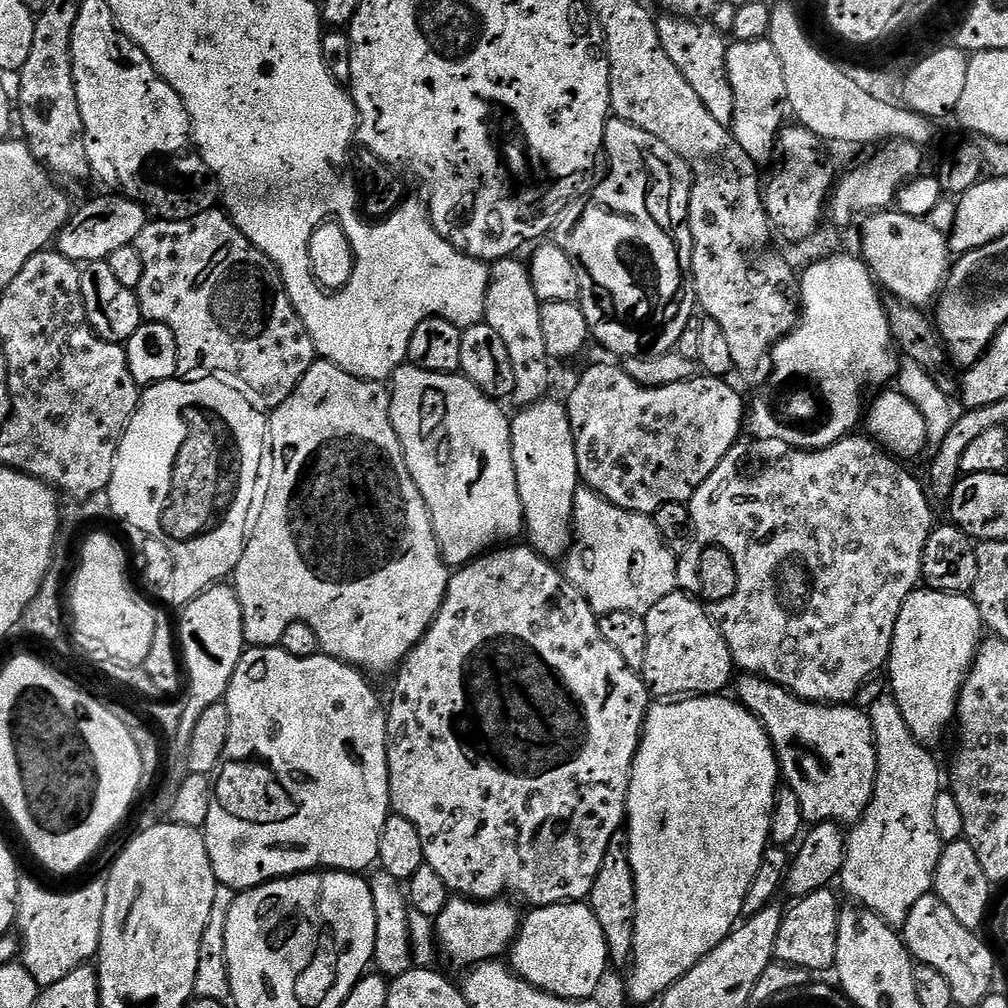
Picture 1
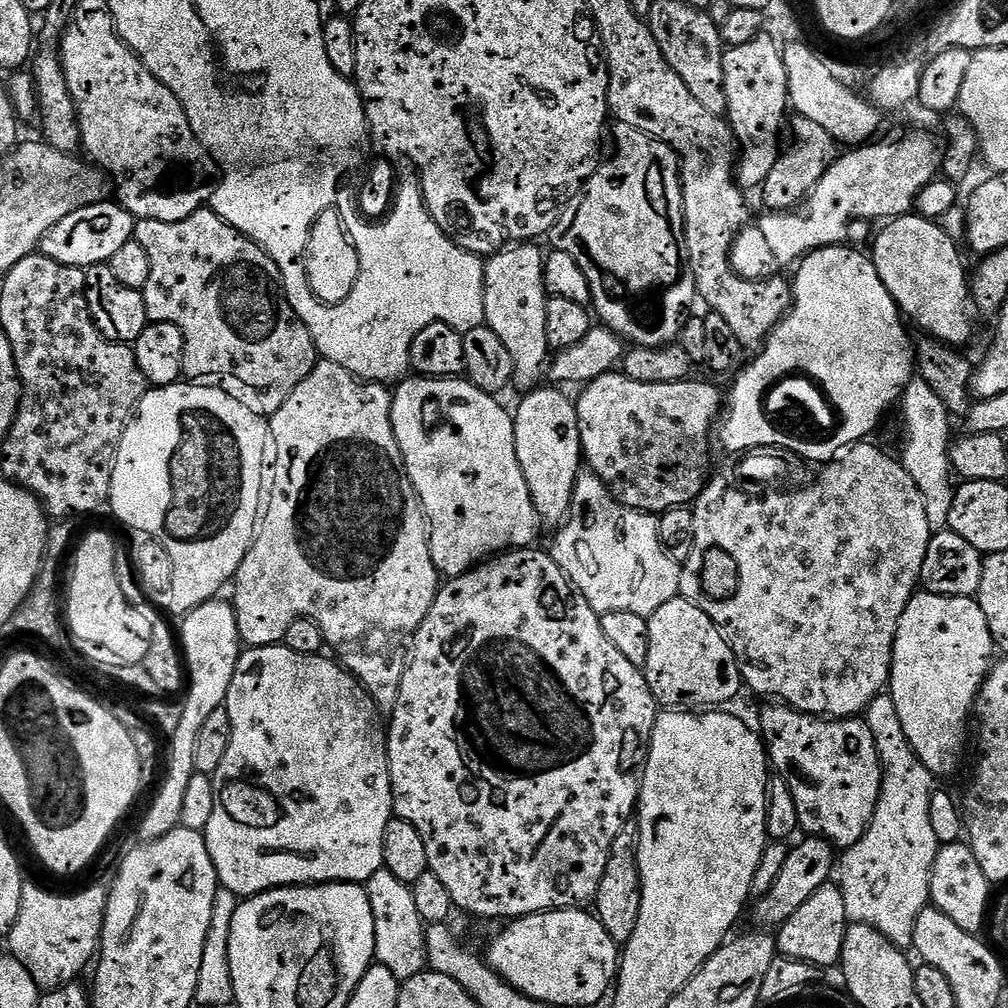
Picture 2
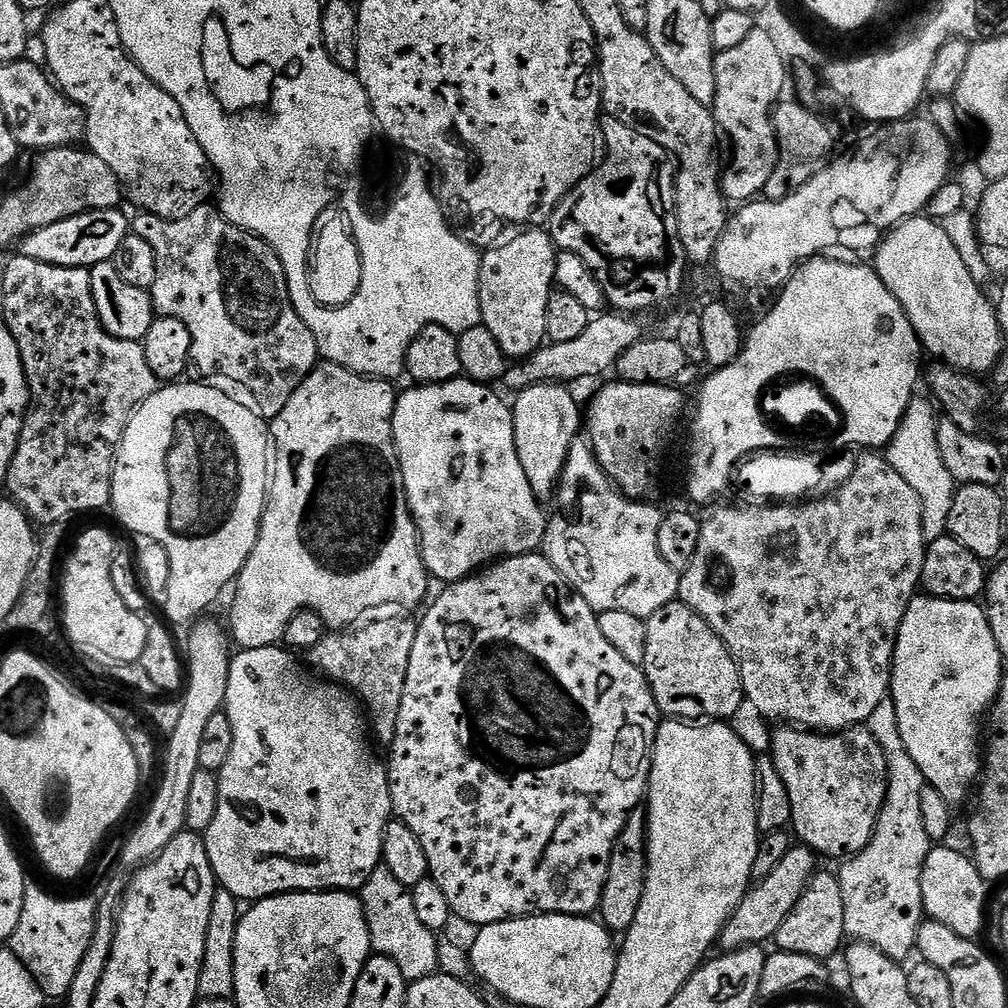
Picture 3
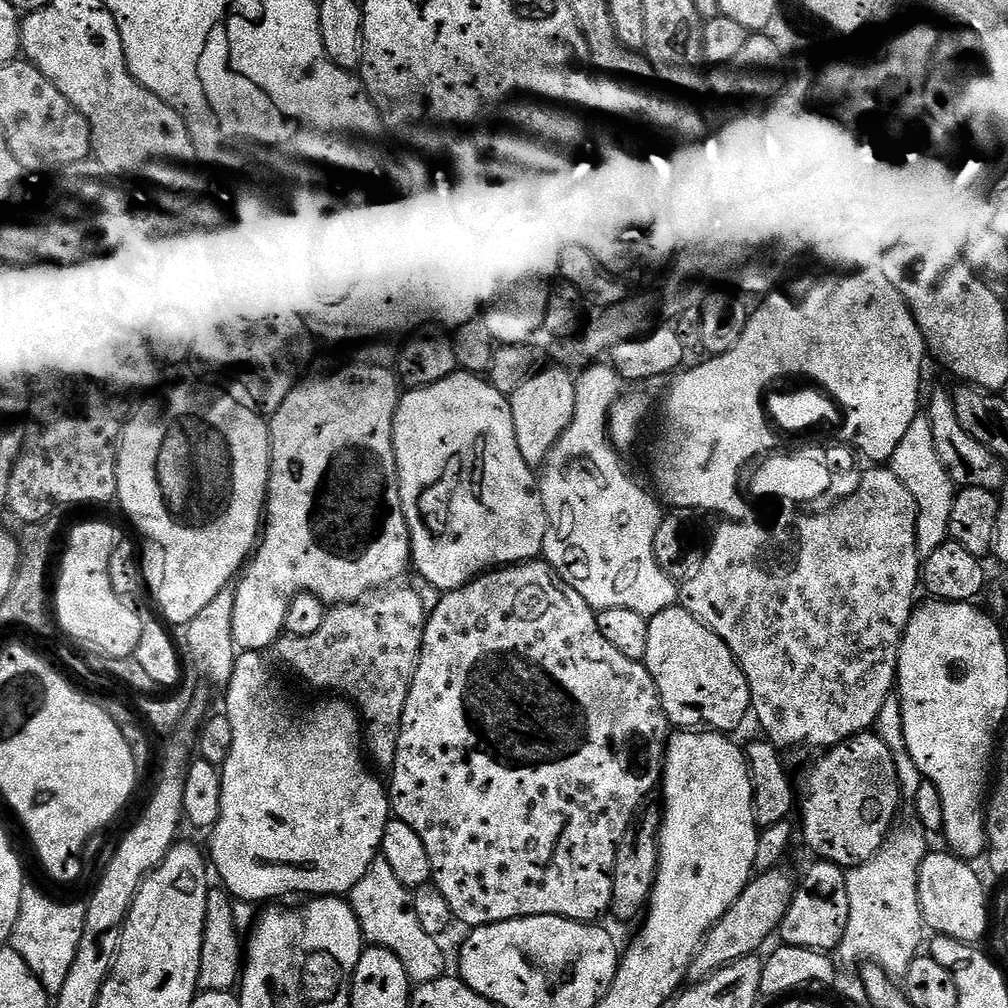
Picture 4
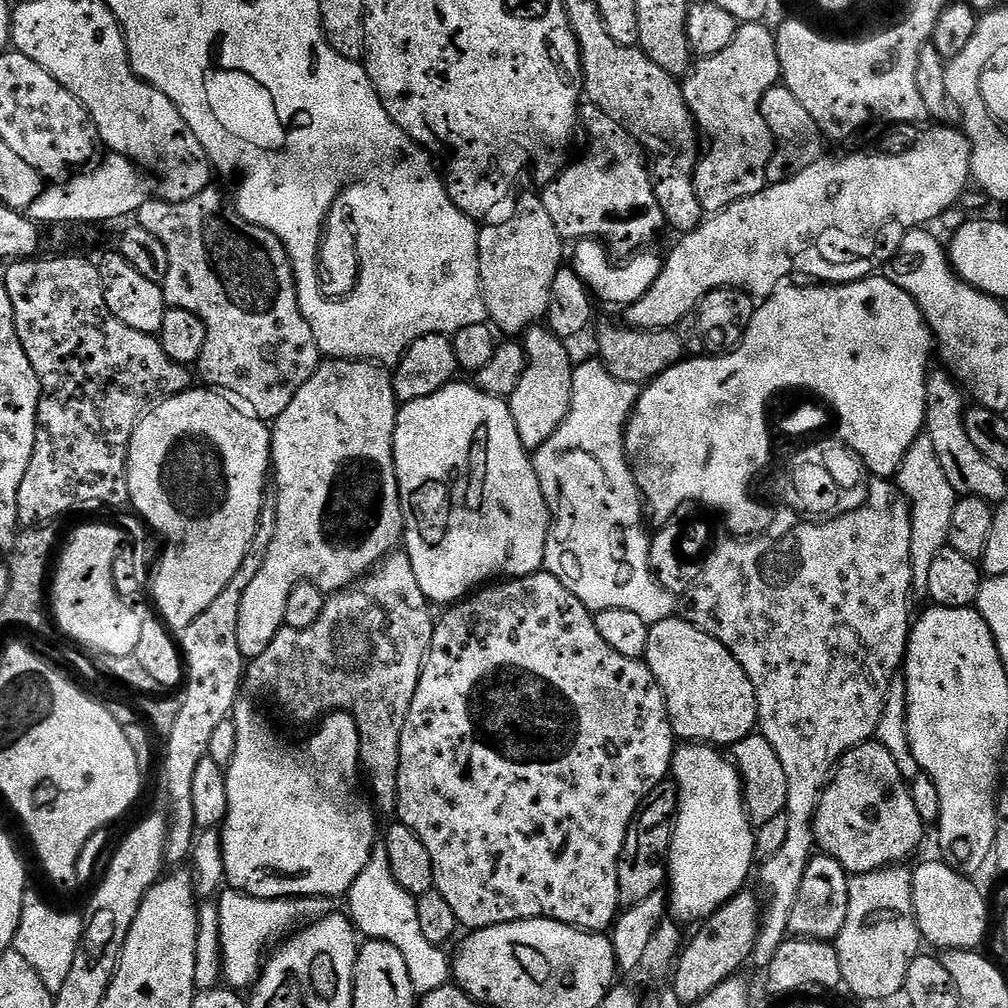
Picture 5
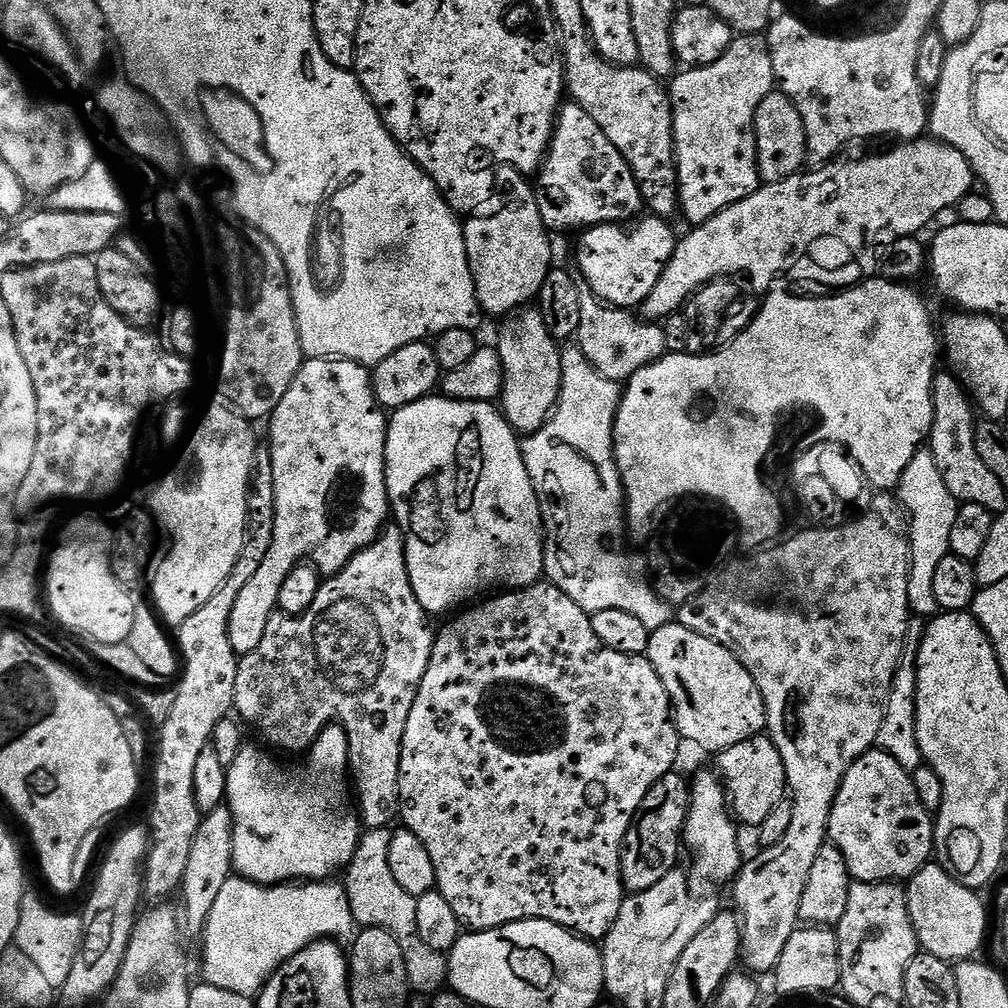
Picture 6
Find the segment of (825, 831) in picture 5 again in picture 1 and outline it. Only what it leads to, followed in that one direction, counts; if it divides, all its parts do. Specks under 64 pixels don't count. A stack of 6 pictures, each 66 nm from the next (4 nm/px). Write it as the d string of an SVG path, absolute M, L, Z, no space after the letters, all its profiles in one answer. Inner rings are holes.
M751 674L737 675L734 680L734 689L735 688L735 699L739 701L739 703L743 704L746 711L753 712L753 714L760 719L761 724L763 724L764 728L767 730L770 742L776 751L776 760L780 763L783 783L790 790L794 790L794 794L798 794L798 802L802 802L802 814L804 815L805 821L807 821L809 825L827 824L829 822L841 826L855 825L856 821L860 820L864 816L864 812L872 800L874 786L876 785L876 767L878 766L878 758L876 757L876 739L872 733L872 723L870 722L867 711L860 706L811 704L809 700L798 698L792 692L786 691L786 689L782 686L778 686L774 682L765 680L763 676L753 676Z

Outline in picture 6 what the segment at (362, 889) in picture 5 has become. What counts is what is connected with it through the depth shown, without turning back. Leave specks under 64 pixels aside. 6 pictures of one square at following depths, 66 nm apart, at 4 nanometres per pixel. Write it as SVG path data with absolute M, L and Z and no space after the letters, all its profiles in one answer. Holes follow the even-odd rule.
M369 828L361 835L354 858L347 866L342 883L348 892L352 919L361 929L380 928L389 932L402 946L408 987L413 993L431 997L448 984L448 958L445 953L430 950L418 934L416 897L406 894L390 871L390 838L393 829Z

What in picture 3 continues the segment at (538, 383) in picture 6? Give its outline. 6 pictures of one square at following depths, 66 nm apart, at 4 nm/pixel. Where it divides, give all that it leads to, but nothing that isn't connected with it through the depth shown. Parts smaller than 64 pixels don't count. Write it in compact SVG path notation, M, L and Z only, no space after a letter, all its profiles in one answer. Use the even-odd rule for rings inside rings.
M560 382L530 386L519 393L515 397L516 404L511 405L518 462L522 462L526 478L530 478L530 490L534 490L541 502L555 497L566 458L573 444L577 443L579 436L576 435L582 432L582 408L576 405L575 398L564 388L567 387Z

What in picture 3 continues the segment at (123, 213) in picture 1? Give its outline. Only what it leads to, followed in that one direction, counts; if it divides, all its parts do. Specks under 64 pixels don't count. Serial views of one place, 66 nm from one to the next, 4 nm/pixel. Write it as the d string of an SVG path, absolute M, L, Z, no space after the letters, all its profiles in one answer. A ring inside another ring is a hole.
M107 208L83 212L74 218L54 222L24 237L22 255L26 258L34 258L38 262L46 262L50 266L62 266L63 268L91 270L95 264L109 263L115 257L118 246L122 246L122 238L130 234L129 217L124 217L122 213L120 208Z

